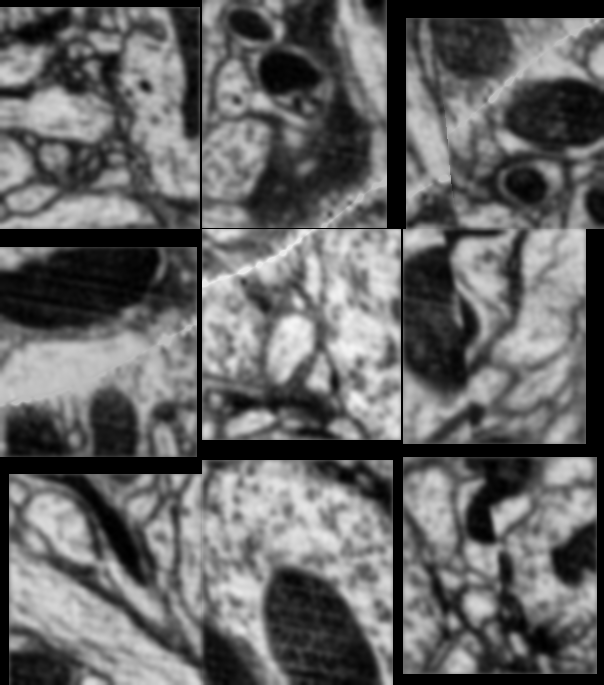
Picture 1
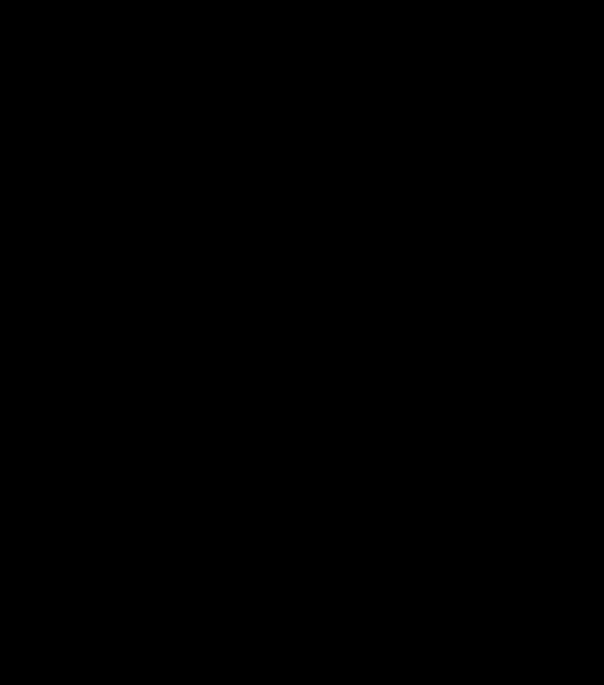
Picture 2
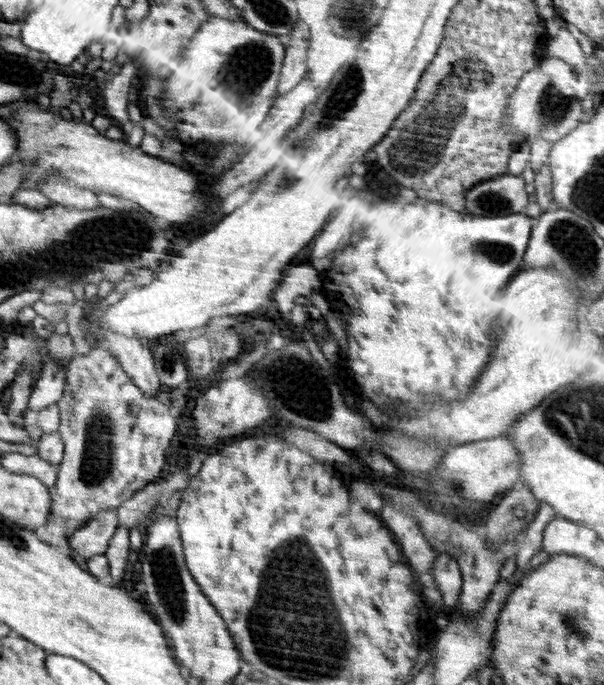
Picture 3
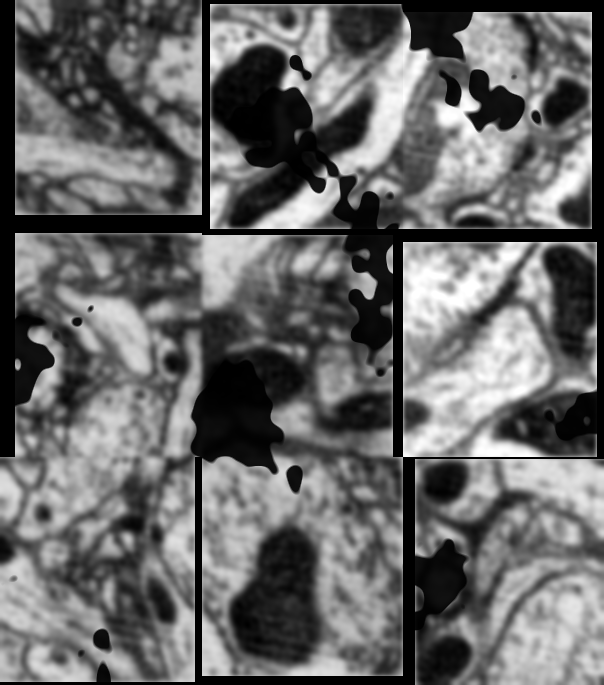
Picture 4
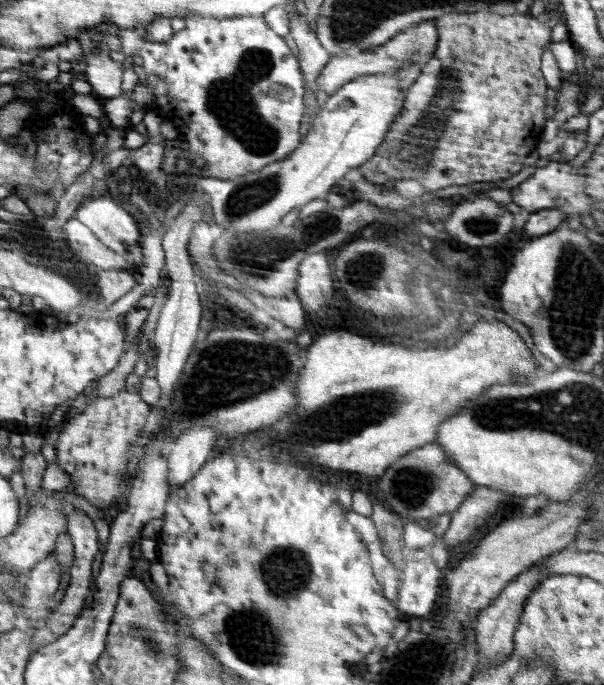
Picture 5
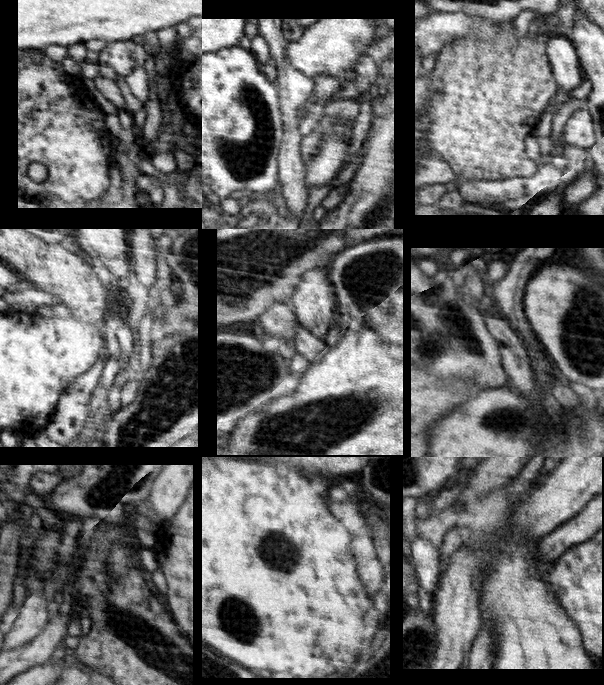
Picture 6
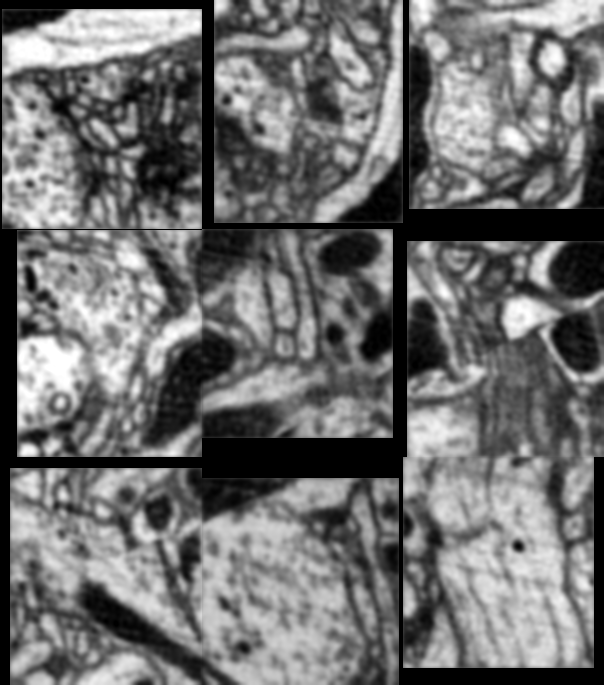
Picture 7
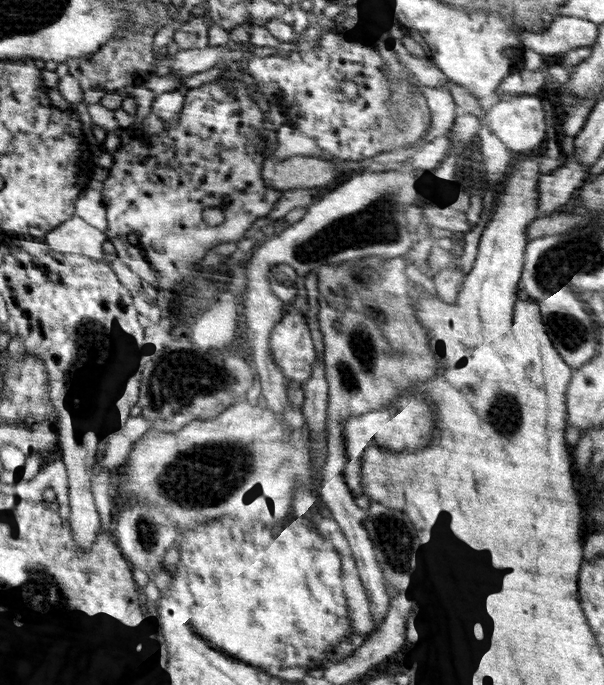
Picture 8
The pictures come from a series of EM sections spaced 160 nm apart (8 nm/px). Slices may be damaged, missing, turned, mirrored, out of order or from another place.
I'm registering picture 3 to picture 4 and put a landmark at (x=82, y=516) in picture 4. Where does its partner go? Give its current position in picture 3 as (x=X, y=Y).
(x=96, y=524)

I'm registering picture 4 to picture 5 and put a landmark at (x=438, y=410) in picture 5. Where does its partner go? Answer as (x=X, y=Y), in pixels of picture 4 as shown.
(x=430, y=423)

